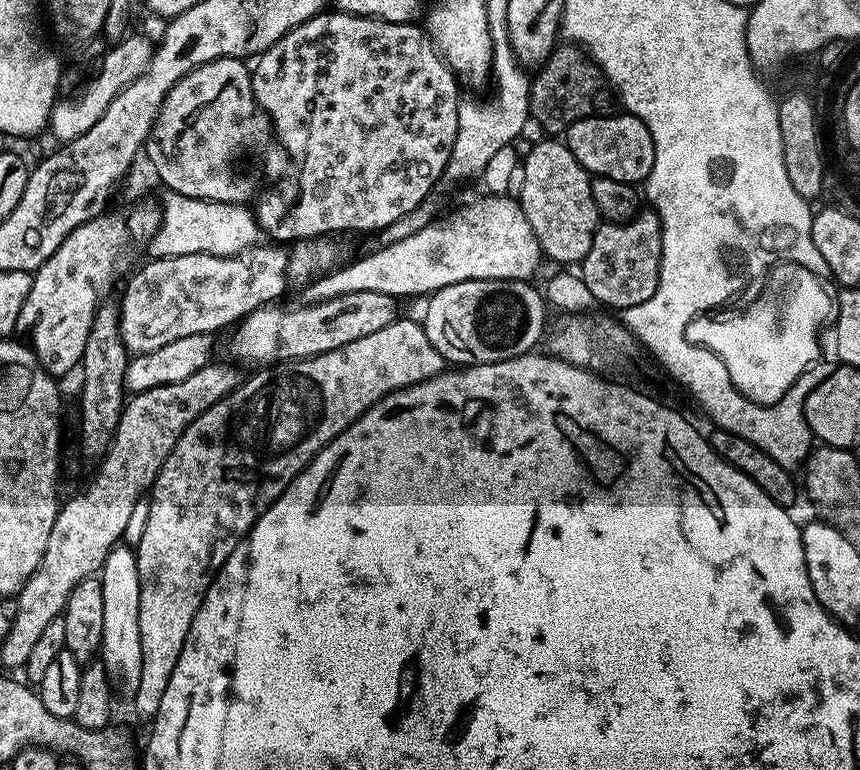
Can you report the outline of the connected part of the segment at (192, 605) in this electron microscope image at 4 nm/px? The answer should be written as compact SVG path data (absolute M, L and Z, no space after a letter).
M398 318L390 322L390 326L377 330L375 334L366 334L366 338L358 338L354 342L346 342L346 346L338 346L338 350L323 352L317 356L308 356L305 360L285 360L283 364L261 367L252 377L245 379L229 396L222 398L214 406L210 406L196 419L187 430L180 435L178 442L172 448L172 453L166 458L162 470L156 476L156 483L150 489L150 518L146 518L146 531L142 534L142 542L134 546L138 562L138 578L140 593L138 594L138 630L142 633L142 679L138 681L138 690L134 697L136 712L140 716L155 718L158 706L162 706L162 694L166 694L166 686L170 686L170 674L174 674L174 666L178 666L178 654L182 654L186 634L190 634L190 626L194 622L194 614L202 606L208 587L216 578L216 573L230 558L234 546L248 535L254 522L284 493L302 469L326 447L338 434L342 434L354 423L363 412L370 410L384 396L396 392L399 388L408 388L412 384L421 384L445 371L446 361L434 346L430 346L430 338L426 338L423 323Z

